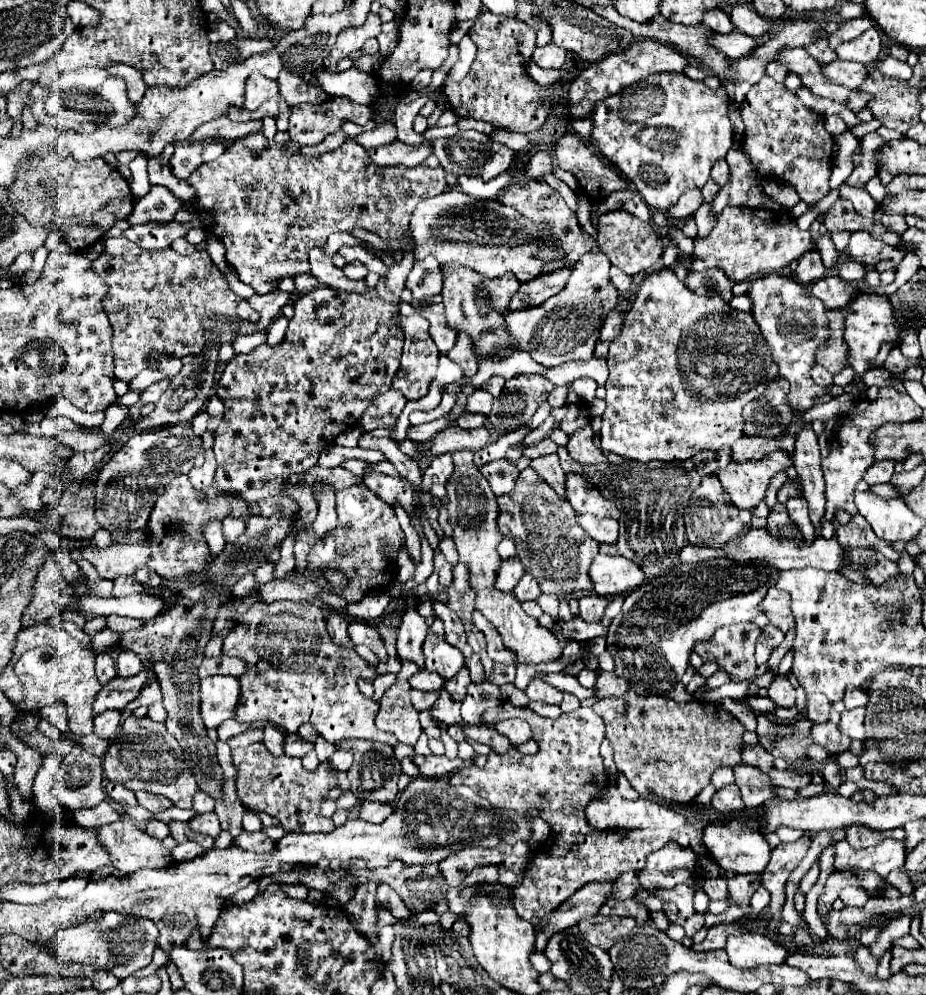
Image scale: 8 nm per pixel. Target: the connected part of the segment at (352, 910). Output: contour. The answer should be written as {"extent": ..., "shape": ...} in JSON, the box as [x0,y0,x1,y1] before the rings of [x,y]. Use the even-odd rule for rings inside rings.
{"extent":[344,882,379,944],"shape":[[[367,882],[359,885],[355,889],[354,897],[344,906],[355,929],[367,939],[372,939],[372,944],[376,944],[379,941],[378,935],[372,933],[378,921],[375,909],[378,886],[379,883],[377,882]],[[367,893],[373,893],[373,897],[368,896]]]}

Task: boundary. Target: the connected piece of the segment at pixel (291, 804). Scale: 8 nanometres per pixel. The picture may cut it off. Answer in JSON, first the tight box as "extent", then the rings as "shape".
{"extent":[232,742,337,832],"shape":[[[261,742],[232,749],[232,758],[238,768],[236,791],[238,798],[251,812],[267,812],[275,816],[287,832],[333,832],[333,820],[321,814],[321,802],[337,788],[337,778],[331,774],[331,762],[325,760],[315,772],[307,772],[299,758],[275,758]]]}

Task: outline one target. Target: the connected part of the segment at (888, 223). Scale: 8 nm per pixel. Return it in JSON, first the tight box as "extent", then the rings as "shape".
{"extent":[881,214,909,234],"shape":[[[883,214],[881,222],[883,222],[885,228],[895,230],[895,232],[901,232],[901,234],[909,228],[907,222],[905,222],[905,216],[903,216],[903,214]]]}

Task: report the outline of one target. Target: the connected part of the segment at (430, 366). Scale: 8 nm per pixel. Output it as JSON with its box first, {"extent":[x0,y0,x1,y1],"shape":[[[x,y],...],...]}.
{"extent":[393,316,439,400],"shape":[[[423,316],[401,318],[399,326],[405,332],[401,368],[393,378],[393,388],[401,390],[407,400],[419,400],[427,394],[429,382],[437,372],[439,350],[429,336],[429,322]]]}

